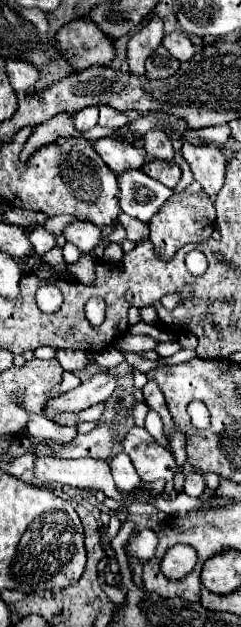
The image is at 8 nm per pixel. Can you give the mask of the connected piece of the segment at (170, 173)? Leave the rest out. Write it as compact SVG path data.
M150 159L150 161L146 161L142 165L142 171L146 175L150 175L152 179L164 183L170 189L176 187L176 183L180 181L180 175L182 175L180 167L174 161L162 161L162 159Z

